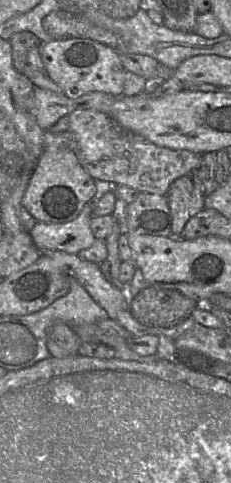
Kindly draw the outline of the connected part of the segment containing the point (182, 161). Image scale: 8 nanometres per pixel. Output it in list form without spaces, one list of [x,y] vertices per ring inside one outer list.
[[[79,109],[68,116],[69,131],[76,136],[78,143],[77,159],[93,179],[127,186],[139,192],[166,196],[176,179],[197,171],[201,165],[203,154],[157,146],[125,129],[107,113]]]

